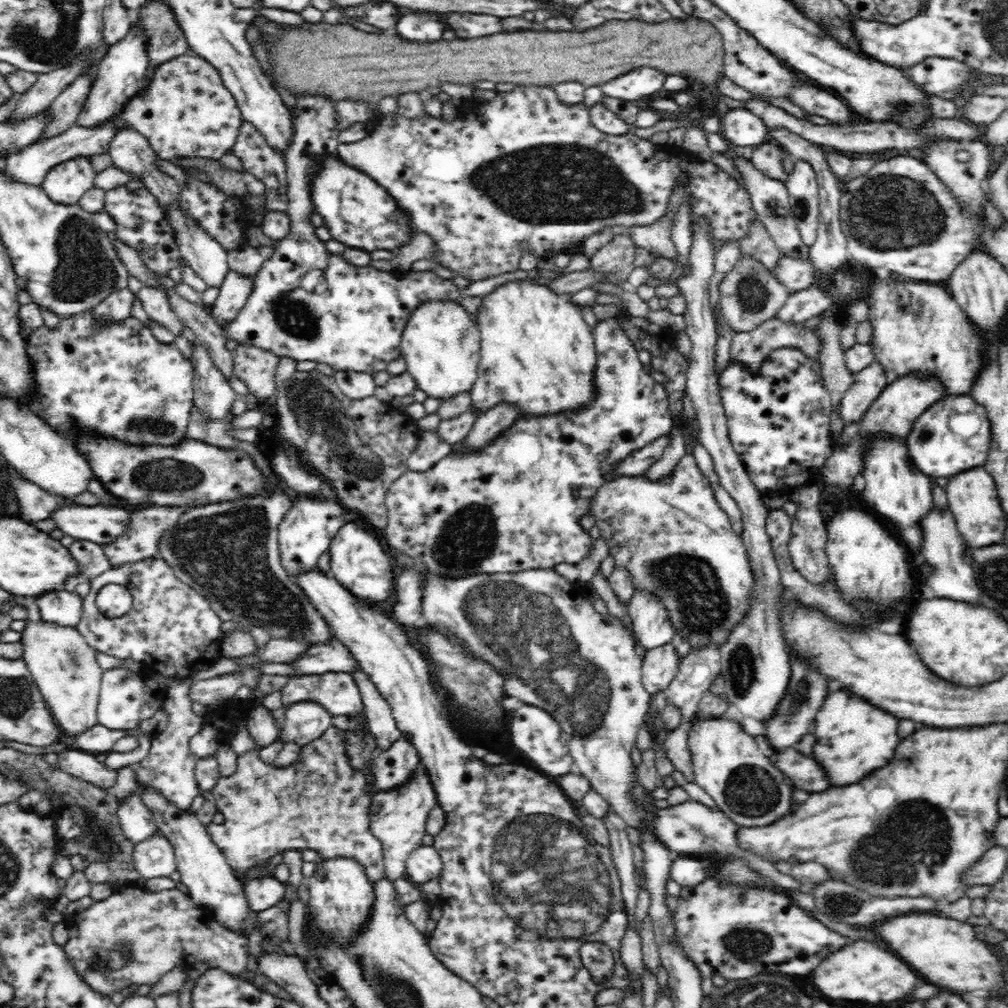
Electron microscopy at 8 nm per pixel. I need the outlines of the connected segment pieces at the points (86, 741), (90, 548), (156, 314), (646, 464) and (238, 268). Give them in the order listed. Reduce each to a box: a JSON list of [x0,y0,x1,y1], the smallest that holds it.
[[68,724,124,757],[70,540,112,582],[135,286,183,336],[614,436,669,478],[227,244,275,276]]

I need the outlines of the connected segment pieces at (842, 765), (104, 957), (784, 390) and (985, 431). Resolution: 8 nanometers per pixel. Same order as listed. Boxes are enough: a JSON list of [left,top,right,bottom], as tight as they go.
[[813,688,901,786],[63,886,256,997],[719,347,836,491],[906,394,992,478]]

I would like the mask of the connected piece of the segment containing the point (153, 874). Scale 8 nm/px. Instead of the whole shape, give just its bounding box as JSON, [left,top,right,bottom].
[131,831,177,879]

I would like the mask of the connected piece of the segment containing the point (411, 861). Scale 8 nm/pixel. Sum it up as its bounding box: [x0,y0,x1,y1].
[405,845,443,884]

